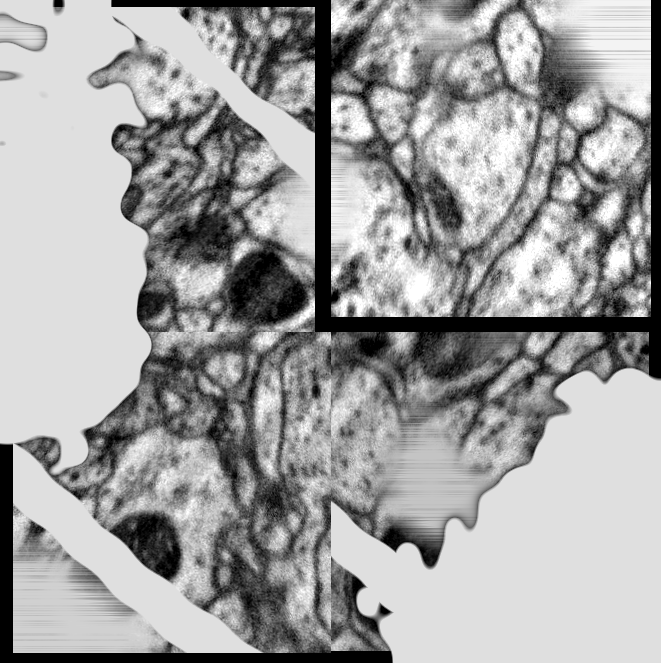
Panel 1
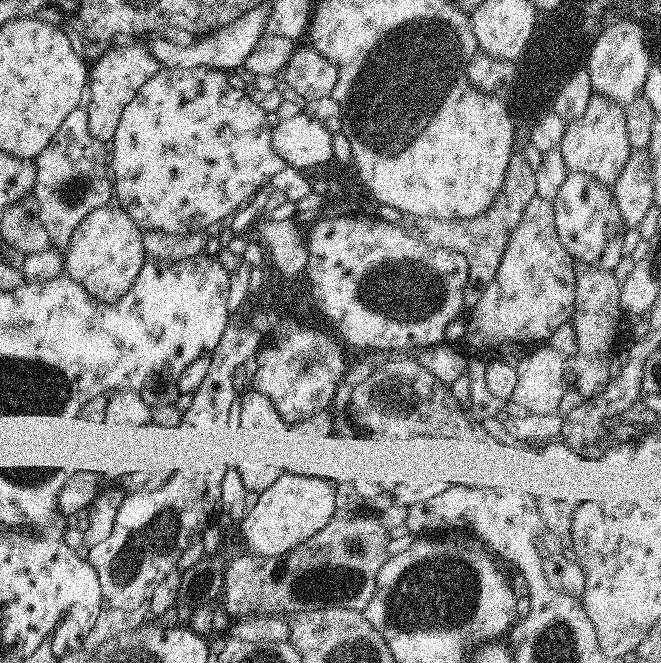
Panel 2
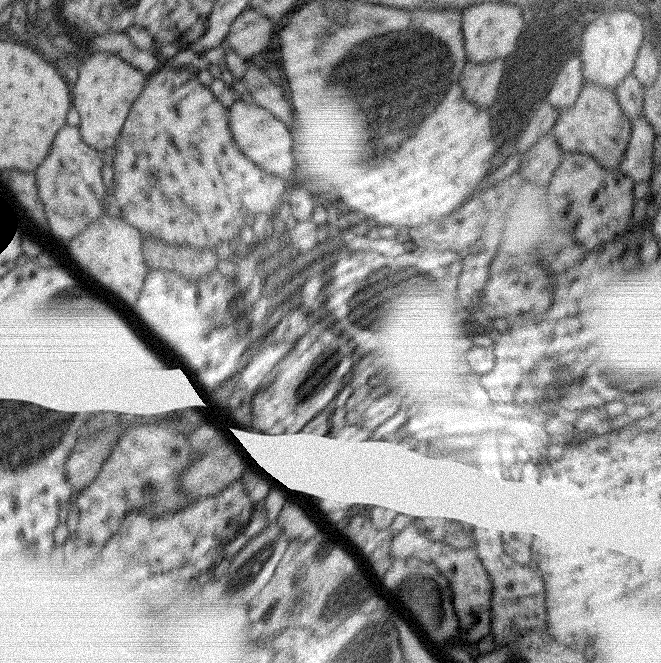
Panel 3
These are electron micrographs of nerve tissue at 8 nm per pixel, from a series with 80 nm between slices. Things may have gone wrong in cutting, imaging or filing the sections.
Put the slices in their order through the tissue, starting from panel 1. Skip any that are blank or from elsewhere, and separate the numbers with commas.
1, 2, 3

